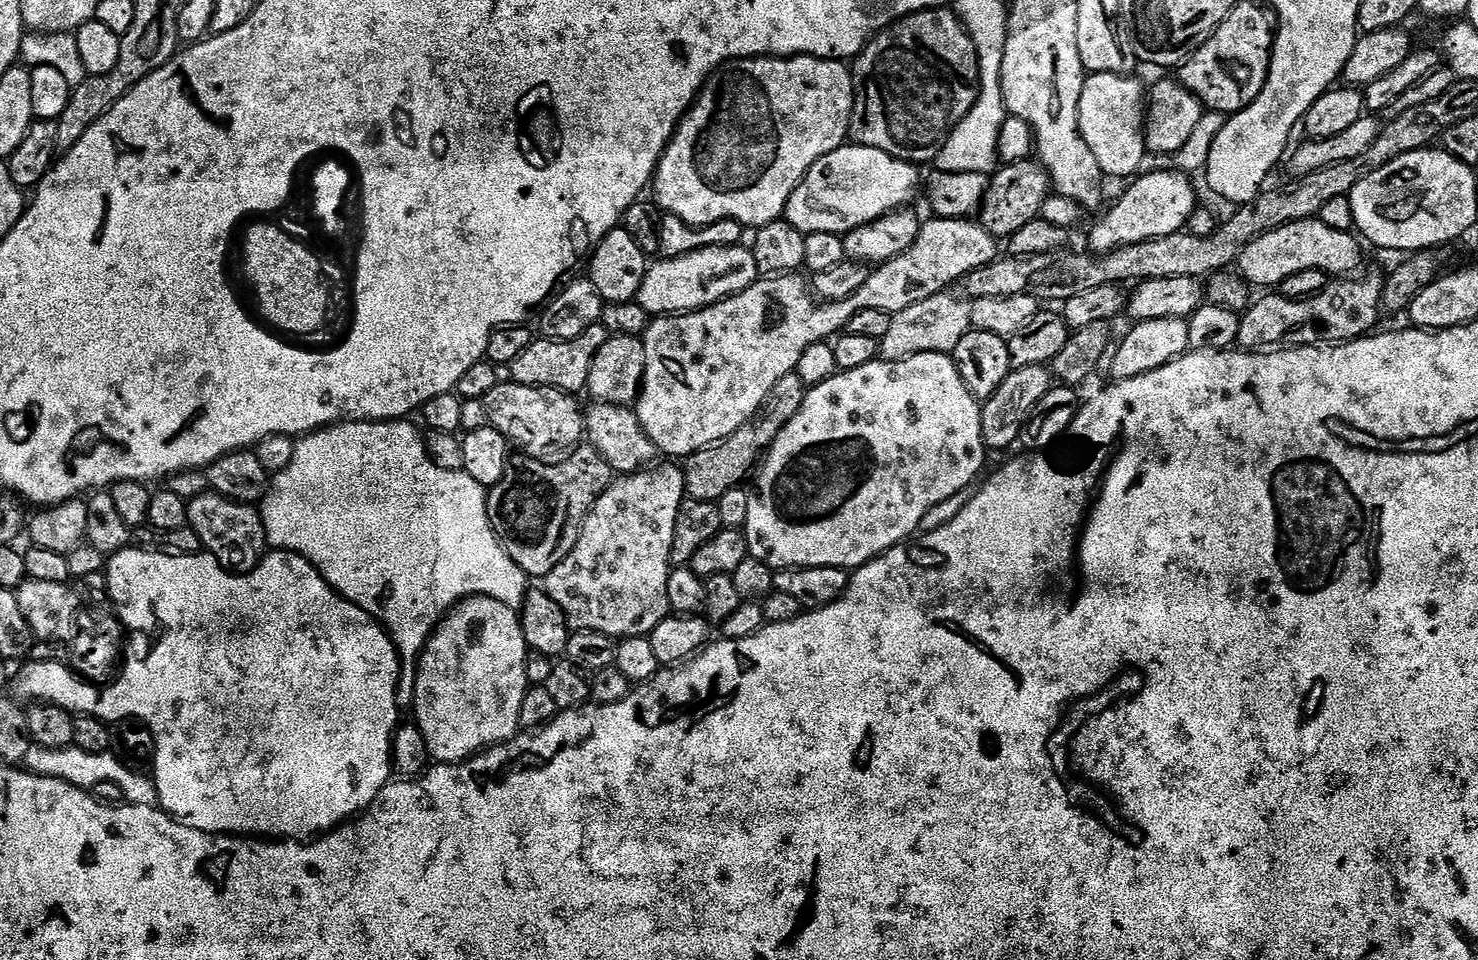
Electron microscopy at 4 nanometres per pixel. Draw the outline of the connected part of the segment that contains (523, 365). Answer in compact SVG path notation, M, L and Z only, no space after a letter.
M600 323L590 326L590 330L578 334L578 338L573 340L545 340L543 338L533 339L530 346L526 346L526 350L522 350L522 354L518 354L518 358L514 358L514 362L510 366L511 383L521 384L522 386L534 386L535 388L557 388L559 392L569 394L580 394L587 389L588 379L590 378L590 366L594 366L594 357L597 356L598 350L602 350L602 346L606 346L610 333L606 330L606 326Z

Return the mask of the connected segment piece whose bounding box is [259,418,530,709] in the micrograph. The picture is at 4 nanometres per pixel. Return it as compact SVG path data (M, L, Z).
M408 418L403 420L346 420L299 437L296 440L294 459L290 462L290 466L286 466L286 470L275 473L271 477L267 493L259 505L260 516L264 520L264 529L268 535L268 543L273 549L293 552L309 560L318 570L318 574L322 574L322 578L339 596L354 602L354 606L366 610L366 614L370 614L379 624L384 625L384 629L388 631L396 644L397 652L400 653L400 684L396 688L396 695L401 709L411 709L416 703L416 665L421 652L432 636L432 631L448 615L450 609L465 600L467 596L494 598L506 606L519 609L530 587L529 576L512 561L510 554L506 554L506 550L500 544L500 539L490 526L486 489L478 482L474 482L474 478L470 478L464 471L451 472L439 468L428 457L425 437L422 432L420 436L419 430L411 424L412 422Z

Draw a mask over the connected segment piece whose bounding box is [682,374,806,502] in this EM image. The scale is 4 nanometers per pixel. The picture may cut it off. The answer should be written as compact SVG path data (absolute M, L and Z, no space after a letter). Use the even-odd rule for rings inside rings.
M793 374L782 378L778 386L774 386L771 394L764 399L764 404L758 409L756 415L747 420L733 436L687 457L682 464L685 493L694 500L715 502L722 498L722 494L726 494L726 490L741 487L745 483L744 479L747 478L748 471L752 467L755 469L771 448L772 439L784 429L786 422L790 422L790 418L794 418L794 414L798 414L804 401L805 391L806 385L800 376Z

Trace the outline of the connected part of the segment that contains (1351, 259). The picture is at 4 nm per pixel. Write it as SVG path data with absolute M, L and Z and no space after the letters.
M1318 218L1299 220L1254 238L1254 242L1250 242L1246 250L1242 250L1238 271L1256 290L1275 289L1286 278L1290 278L1290 274L1302 274L1302 270L1315 268L1327 272L1329 277L1344 278L1355 273L1352 271L1360 264L1359 243L1361 241L1352 232L1334 230Z

